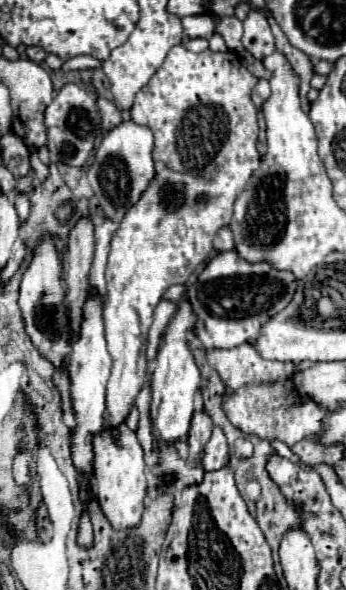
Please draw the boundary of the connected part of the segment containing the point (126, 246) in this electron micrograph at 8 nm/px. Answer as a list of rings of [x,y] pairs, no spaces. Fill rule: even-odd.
[[[183,44],[169,50],[163,66],[137,92],[131,108],[131,120],[149,126],[155,136],[155,178],[143,192],[141,200],[127,210],[119,230],[111,240],[109,262],[105,270],[107,298],[103,308],[107,348],[113,358],[111,378],[107,382],[107,426],[111,434],[119,434],[119,424],[125,422],[135,404],[139,390],[147,382],[147,332],[153,322],[153,308],[173,284],[185,284],[195,268],[207,260],[213,250],[213,236],[221,226],[229,226],[233,202],[243,192],[251,174],[259,168],[257,152],[257,108],[251,102],[253,86],[259,82],[239,60],[235,52],[189,52]],[[177,172],[183,172],[191,182],[177,182]]]

